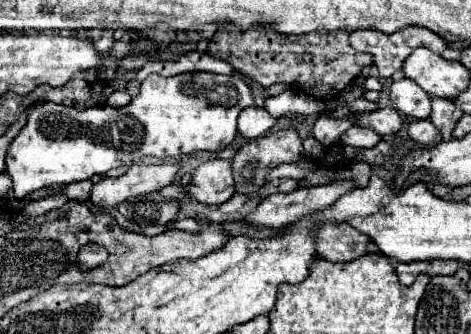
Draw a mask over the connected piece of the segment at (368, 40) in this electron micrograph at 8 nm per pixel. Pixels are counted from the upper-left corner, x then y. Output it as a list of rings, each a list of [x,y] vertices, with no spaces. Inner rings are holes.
[[[404,27],[396,33],[382,33],[372,29],[360,29],[350,33],[350,45],[358,51],[374,55],[374,65],[380,71],[380,77],[392,77],[402,69],[404,59],[416,49],[426,47],[434,53],[448,51],[448,41],[426,27]]]

